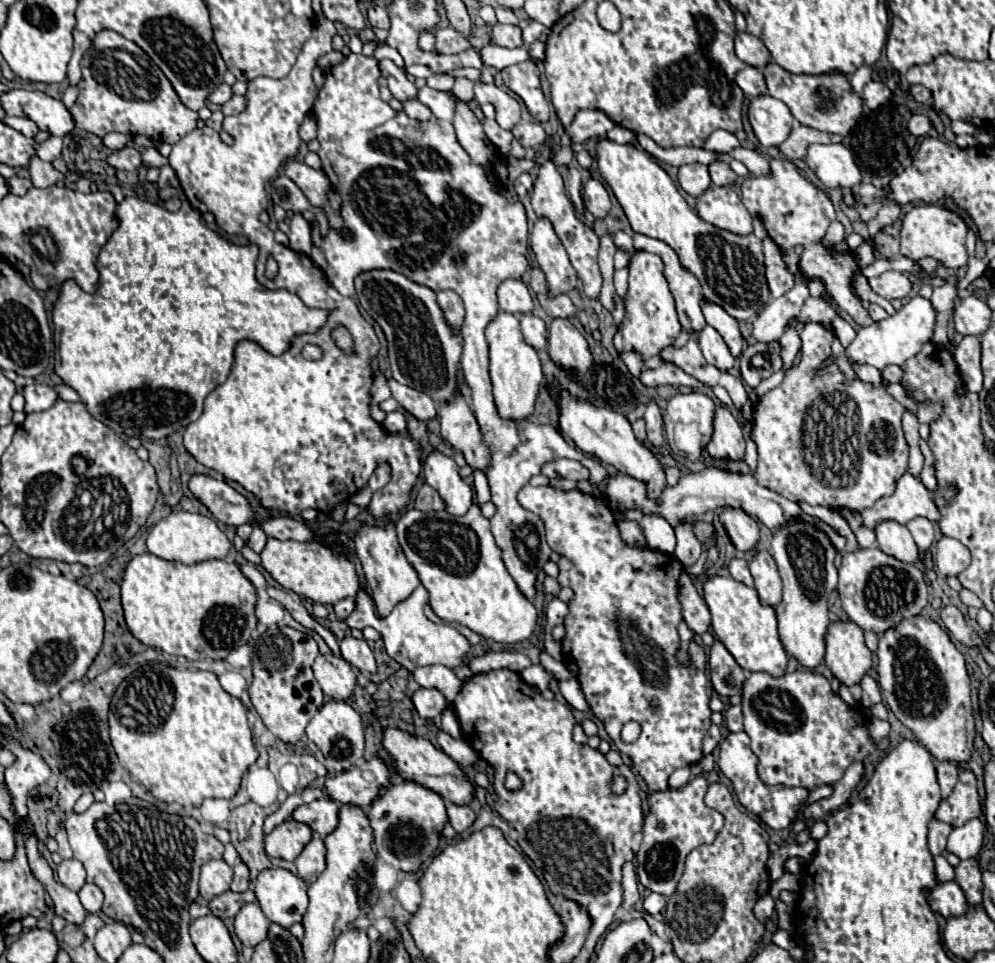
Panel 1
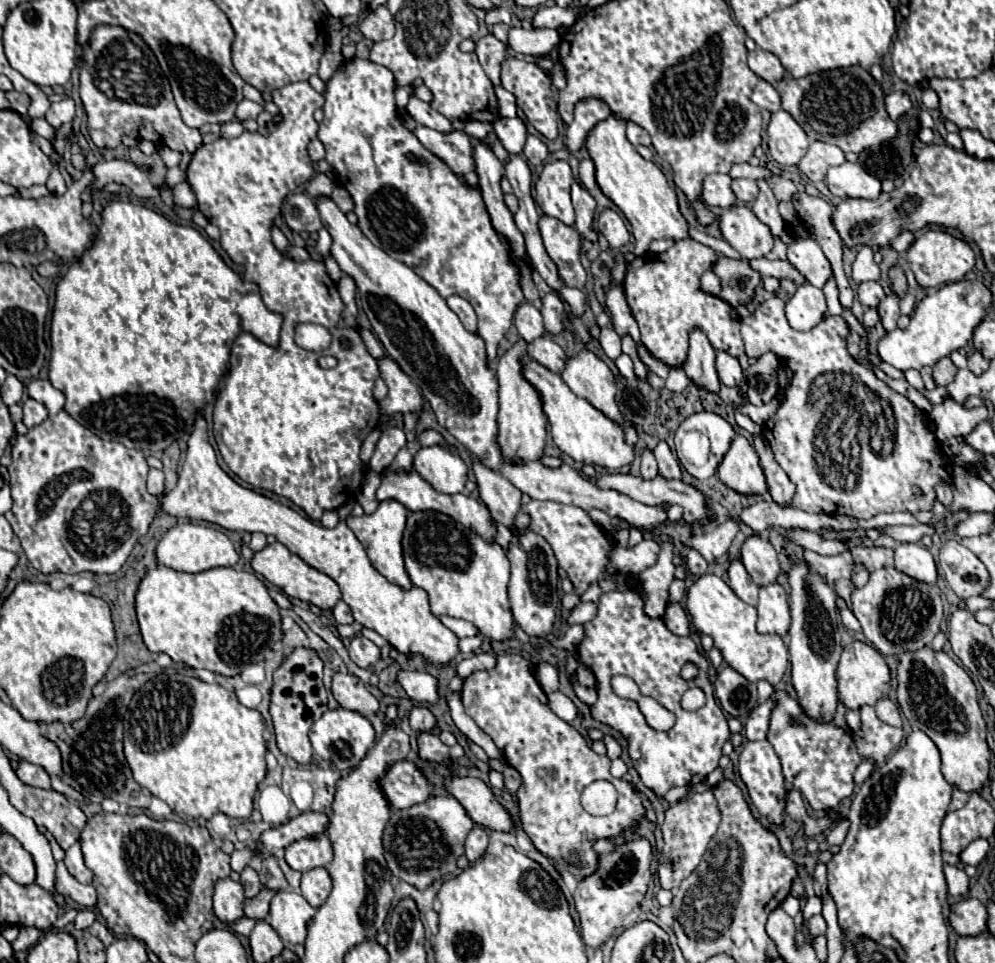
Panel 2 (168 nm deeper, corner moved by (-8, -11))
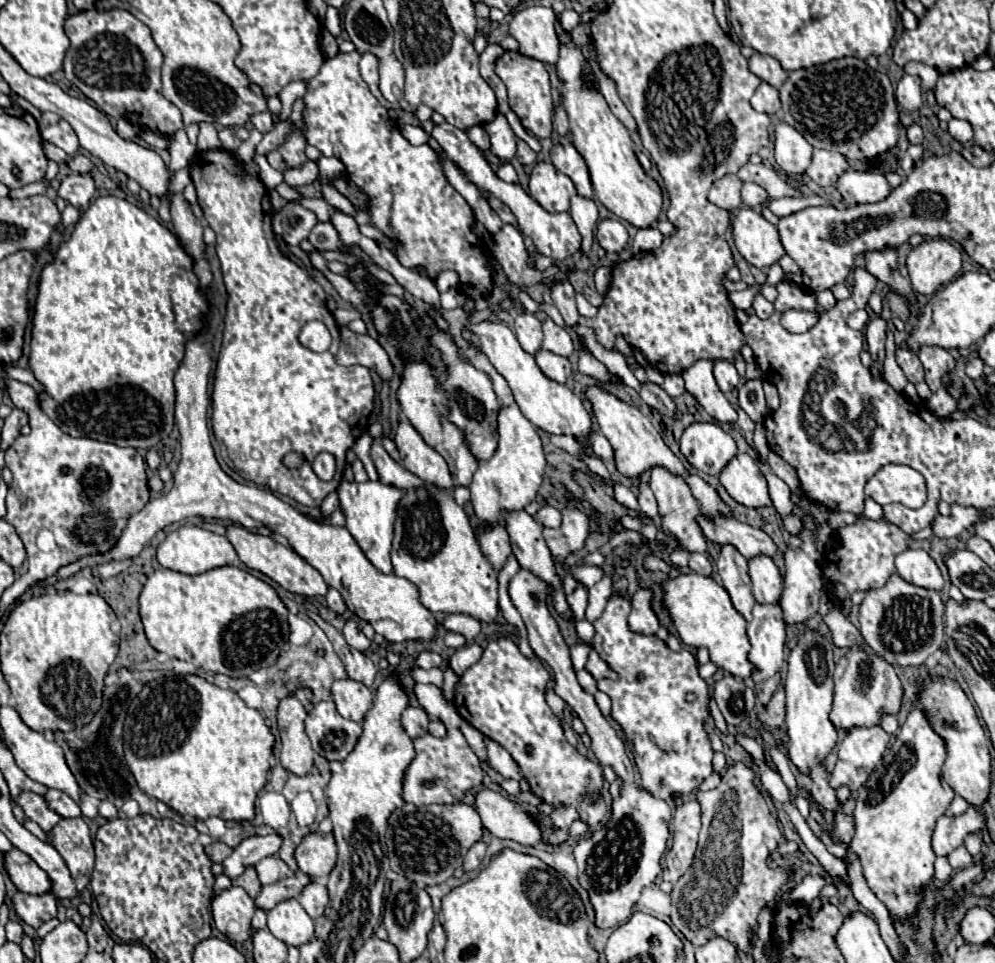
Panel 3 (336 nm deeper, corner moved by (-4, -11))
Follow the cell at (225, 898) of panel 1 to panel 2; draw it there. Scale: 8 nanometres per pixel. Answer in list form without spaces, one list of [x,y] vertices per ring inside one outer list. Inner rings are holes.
[[[263,887],[259,891],[259,895],[255,895],[253,899],[245,901],[245,917],[253,917],[253,919],[265,919],[269,915],[269,901],[275,895],[275,891]]]

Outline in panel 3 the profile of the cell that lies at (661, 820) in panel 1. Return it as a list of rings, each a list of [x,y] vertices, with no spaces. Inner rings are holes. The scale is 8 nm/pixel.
[[[687,799],[675,809],[671,829],[673,845],[665,855],[663,881],[677,883],[679,877],[691,867],[697,849],[697,835],[701,829],[701,805],[697,799]]]

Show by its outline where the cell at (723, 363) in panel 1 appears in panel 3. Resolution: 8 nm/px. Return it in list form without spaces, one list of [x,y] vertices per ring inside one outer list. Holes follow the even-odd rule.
[[[717,359],[717,361],[715,361],[713,375],[715,375],[717,385],[719,385],[719,389],[721,389],[723,393],[733,391],[733,389],[739,385],[739,381],[741,381],[741,377],[737,375],[733,363],[731,363],[731,361],[725,361],[725,359]]]

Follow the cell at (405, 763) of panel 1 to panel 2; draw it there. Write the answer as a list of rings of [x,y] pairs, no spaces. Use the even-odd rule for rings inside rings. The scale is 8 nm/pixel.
[[[451,777],[447,789],[467,809],[469,817],[491,831],[513,831],[515,823],[507,809],[495,799],[493,791],[475,777]]]

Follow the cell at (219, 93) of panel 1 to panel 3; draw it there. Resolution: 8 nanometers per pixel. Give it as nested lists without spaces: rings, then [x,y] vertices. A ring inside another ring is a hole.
[[[265,111],[265,113],[255,113],[251,115],[251,123],[263,133],[263,131],[269,131],[273,127],[273,121],[271,121],[271,113]]]

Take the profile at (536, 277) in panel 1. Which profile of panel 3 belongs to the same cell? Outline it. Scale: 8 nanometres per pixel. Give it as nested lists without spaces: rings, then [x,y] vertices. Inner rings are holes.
[[[547,319],[547,321],[543,323],[543,333],[545,333],[543,349],[553,351],[553,353],[563,355],[563,357],[569,357],[569,355],[573,353],[575,347],[573,347],[573,343],[571,343],[569,333],[567,333],[563,327],[555,325],[553,319]]]

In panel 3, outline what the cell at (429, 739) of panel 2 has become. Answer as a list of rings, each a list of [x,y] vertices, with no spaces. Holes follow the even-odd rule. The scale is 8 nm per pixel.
[[[415,687],[415,697],[419,705],[427,713],[435,713],[447,727],[447,737],[437,739],[433,735],[423,735],[413,741],[415,745],[415,759],[409,763],[403,779],[403,799],[407,803],[413,803],[417,807],[431,805],[431,803],[455,803],[463,797],[463,793],[475,785],[481,783],[483,771],[479,767],[479,759],[465,741],[465,737],[459,731],[459,725],[463,723],[461,715],[455,707],[449,707],[443,699],[443,693],[437,687]]]

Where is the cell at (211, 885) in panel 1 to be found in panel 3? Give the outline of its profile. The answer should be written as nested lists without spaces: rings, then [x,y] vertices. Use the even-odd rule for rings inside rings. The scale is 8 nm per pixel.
[[[229,887],[215,895],[211,913],[217,929],[227,935],[227,939],[245,941],[251,933],[255,903],[241,887]]]

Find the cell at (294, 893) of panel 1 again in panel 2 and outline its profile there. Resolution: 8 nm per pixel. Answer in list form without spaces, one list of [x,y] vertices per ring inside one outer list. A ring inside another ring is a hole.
[[[277,891],[271,899],[269,925],[279,933],[279,937],[289,943],[305,943],[307,923],[313,919],[315,907],[311,907],[303,895],[293,891]]]

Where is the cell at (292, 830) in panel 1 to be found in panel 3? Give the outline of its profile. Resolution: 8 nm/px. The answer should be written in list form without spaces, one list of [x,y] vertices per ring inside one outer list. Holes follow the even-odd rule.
[[[309,833],[295,849],[295,861],[303,873],[313,879],[327,877],[335,867],[337,847],[331,833]]]

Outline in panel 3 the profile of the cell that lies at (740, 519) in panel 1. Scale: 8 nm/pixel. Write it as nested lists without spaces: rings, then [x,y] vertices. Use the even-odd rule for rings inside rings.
[[[755,555],[749,561],[749,577],[757,603],[777,603],[783,591],[783,577],[767,555]]]

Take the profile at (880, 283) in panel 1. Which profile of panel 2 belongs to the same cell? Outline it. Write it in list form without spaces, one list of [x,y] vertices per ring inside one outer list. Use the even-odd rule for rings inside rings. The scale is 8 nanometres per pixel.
[[[887,295],[881,303],[879,303],[879,317],[881,323],[885,327],[885,331],[893,331],[897,329],[897,319],[899,319],[899,297],[897,295]]]

